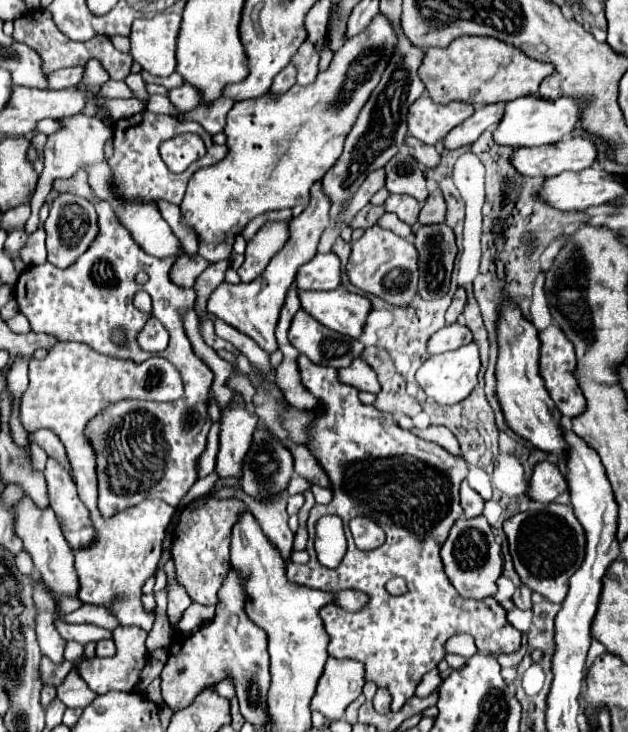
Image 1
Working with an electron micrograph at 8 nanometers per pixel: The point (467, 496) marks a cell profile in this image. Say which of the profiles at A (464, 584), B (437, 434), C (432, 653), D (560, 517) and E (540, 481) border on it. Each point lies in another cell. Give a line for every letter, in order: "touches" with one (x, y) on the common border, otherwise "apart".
A: touches (471, 517)
B: apart
C: touches (459, 498)
D: apart
E: apart

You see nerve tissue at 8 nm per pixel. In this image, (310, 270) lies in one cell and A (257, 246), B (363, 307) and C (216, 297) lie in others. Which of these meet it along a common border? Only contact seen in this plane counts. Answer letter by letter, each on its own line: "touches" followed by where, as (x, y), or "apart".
A: apart
B: touches (316, 290)
C: touches (302, 265)

